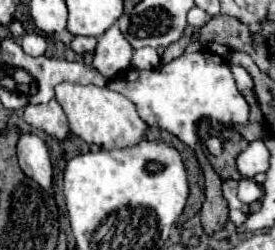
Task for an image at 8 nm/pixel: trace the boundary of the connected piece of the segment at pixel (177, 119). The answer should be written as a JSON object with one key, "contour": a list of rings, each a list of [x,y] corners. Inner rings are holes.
{"contour":[[[184,52],[180,58],[154,70],[124,70],[108,82],[108,88],[134,102],[148,126],[160,126],[190,148],[198,142],[198,122],[202,118],[244,124],[250,114],[250,106],[238,92],[230,66],[212,52]]]}

